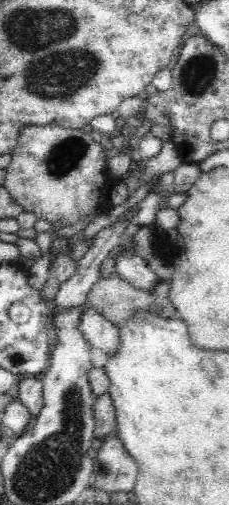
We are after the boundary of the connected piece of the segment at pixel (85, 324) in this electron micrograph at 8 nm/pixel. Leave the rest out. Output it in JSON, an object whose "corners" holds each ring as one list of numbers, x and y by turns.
{"corners":[[83,305,79,316,79,334,92,347,106,355,114,354,119,347,118,325,109,322,96,308]]}

